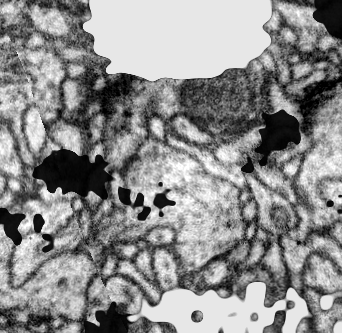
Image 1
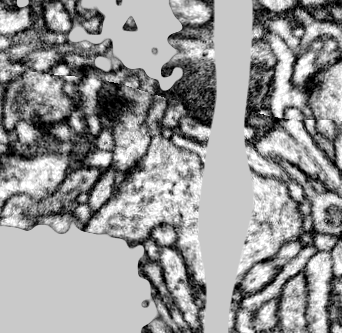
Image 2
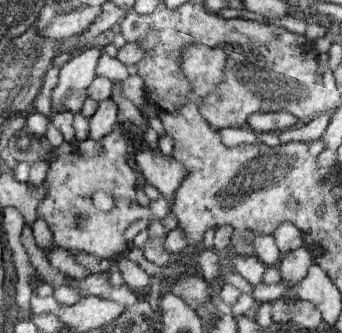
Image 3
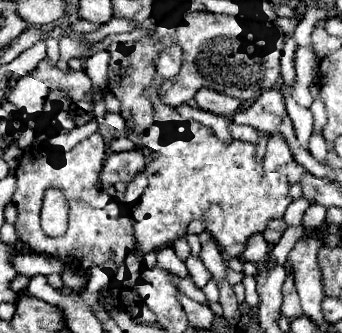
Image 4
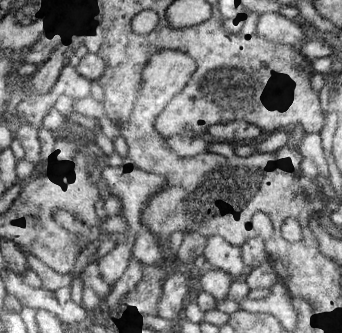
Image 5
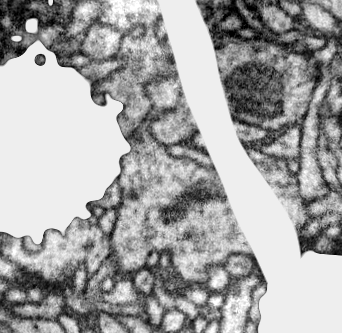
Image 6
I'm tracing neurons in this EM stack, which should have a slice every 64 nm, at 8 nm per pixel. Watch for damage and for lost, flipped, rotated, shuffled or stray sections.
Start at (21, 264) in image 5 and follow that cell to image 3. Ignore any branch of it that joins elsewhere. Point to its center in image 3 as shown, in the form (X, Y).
(41, 232)

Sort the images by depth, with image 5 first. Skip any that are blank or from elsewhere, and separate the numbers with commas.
5, 3, 6, 4, 2, 1

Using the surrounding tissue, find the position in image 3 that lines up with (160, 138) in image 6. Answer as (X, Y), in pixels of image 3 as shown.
(217, 122)

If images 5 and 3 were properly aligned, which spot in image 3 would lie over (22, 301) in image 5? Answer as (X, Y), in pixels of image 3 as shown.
(57, 293)

